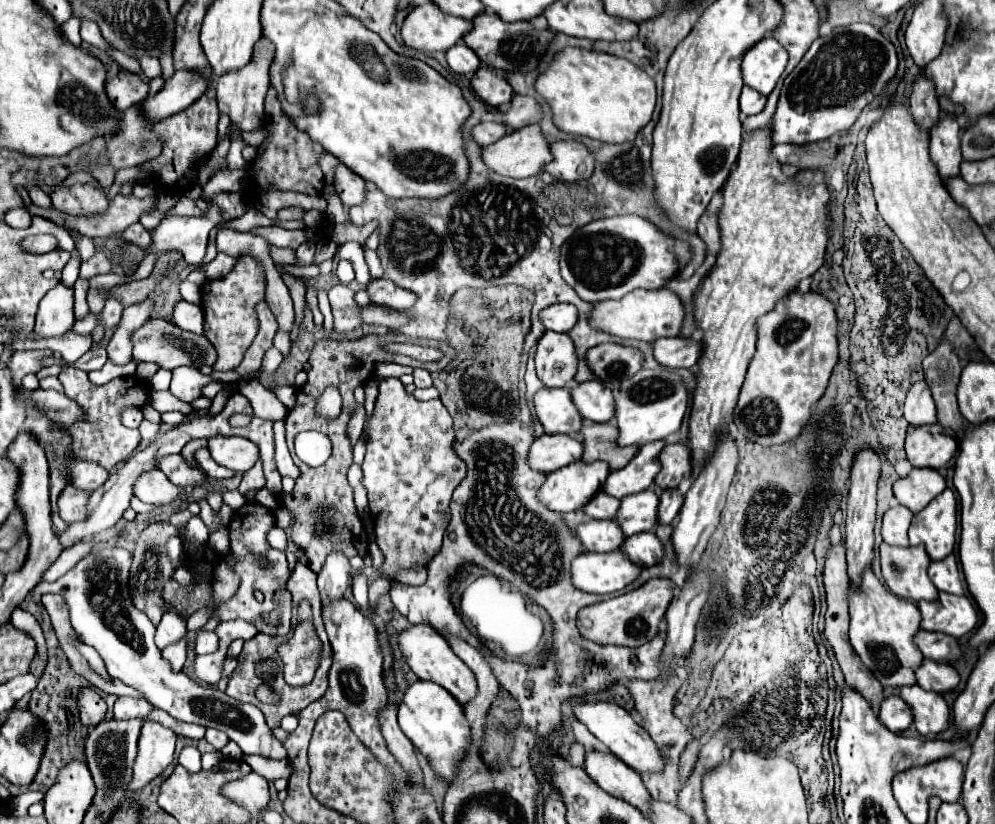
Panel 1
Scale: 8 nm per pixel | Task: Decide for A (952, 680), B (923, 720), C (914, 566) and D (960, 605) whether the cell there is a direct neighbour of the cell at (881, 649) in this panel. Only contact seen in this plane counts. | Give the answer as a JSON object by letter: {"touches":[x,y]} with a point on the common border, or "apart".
{"A":{"touches":[915,670]},"B":{"touches":[904,686]},"C":{"touches":[898,595]},"D":{"touches":[920,615]}}

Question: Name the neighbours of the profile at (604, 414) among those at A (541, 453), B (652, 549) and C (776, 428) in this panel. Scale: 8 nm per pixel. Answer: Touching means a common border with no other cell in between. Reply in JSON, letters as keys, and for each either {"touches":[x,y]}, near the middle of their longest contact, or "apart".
{"A":"apart","B":"apart","C":"apart"}

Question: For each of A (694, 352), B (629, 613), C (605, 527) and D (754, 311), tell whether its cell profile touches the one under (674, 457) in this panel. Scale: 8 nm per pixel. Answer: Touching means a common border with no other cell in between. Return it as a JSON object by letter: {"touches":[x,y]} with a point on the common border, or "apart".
{"A":"apart","B":"apart","C":"apart","D":{"touches":[691,455]}}

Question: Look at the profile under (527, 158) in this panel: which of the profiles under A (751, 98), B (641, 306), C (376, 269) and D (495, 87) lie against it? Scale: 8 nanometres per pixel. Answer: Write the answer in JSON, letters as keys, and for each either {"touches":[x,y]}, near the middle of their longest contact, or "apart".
{"A":"apart","B":"apart","C":"apart","D":"apart"}

